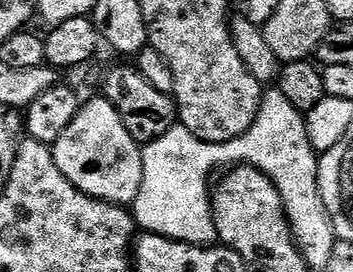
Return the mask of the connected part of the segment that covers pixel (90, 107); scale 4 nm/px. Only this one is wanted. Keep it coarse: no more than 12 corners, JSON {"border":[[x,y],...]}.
{"border":[[106,97],[52,148],[77,189],[133,206],[142,149]]}

